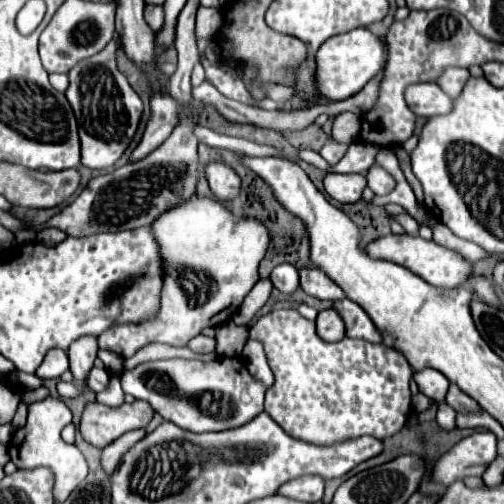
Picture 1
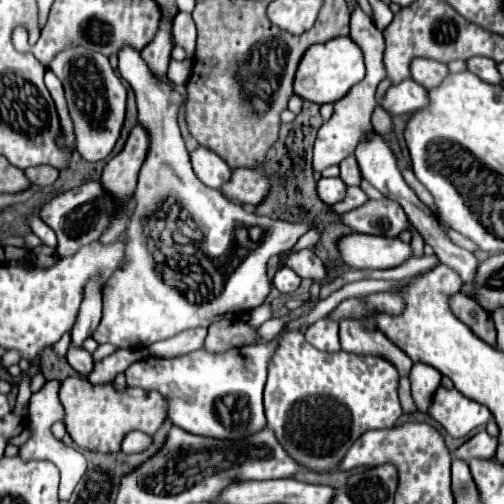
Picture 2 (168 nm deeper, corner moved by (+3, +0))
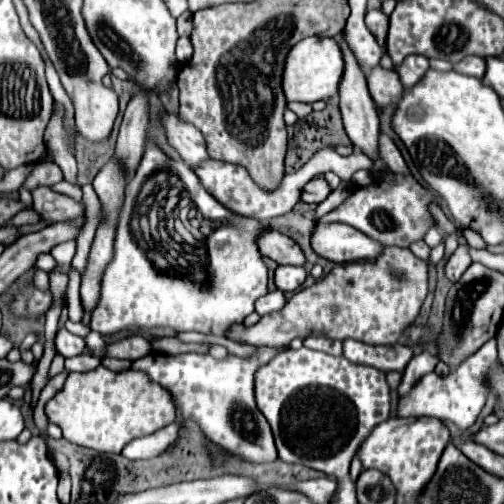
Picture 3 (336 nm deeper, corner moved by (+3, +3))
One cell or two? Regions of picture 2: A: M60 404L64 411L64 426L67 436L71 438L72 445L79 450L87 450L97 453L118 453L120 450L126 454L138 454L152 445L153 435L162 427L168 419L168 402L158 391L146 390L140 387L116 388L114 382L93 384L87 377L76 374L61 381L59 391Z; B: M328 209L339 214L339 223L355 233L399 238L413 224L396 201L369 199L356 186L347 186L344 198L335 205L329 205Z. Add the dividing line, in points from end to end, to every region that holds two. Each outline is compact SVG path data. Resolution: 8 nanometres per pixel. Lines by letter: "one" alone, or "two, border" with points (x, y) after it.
A: two, border (152, 436), (140, 430), (133, 430), (122, 440), (121, 449)
B: two, border (368, 199), (354, 208), (339, 214)

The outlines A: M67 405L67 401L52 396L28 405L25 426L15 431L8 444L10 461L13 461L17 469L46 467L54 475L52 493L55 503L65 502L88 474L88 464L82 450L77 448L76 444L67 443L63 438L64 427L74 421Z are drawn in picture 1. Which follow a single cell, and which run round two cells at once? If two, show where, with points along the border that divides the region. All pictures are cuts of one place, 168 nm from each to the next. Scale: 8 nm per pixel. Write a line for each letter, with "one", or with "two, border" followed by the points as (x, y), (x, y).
A: one

